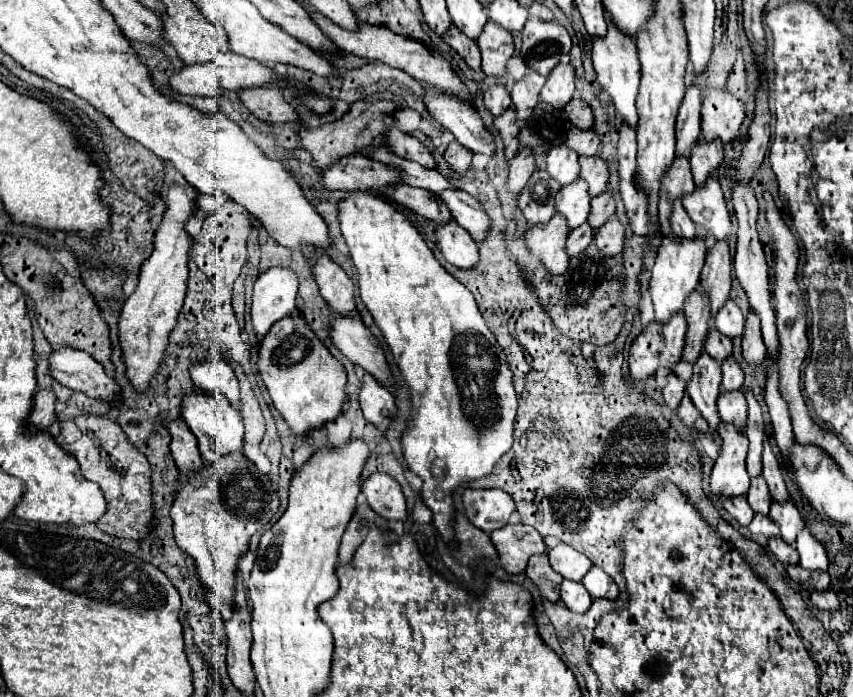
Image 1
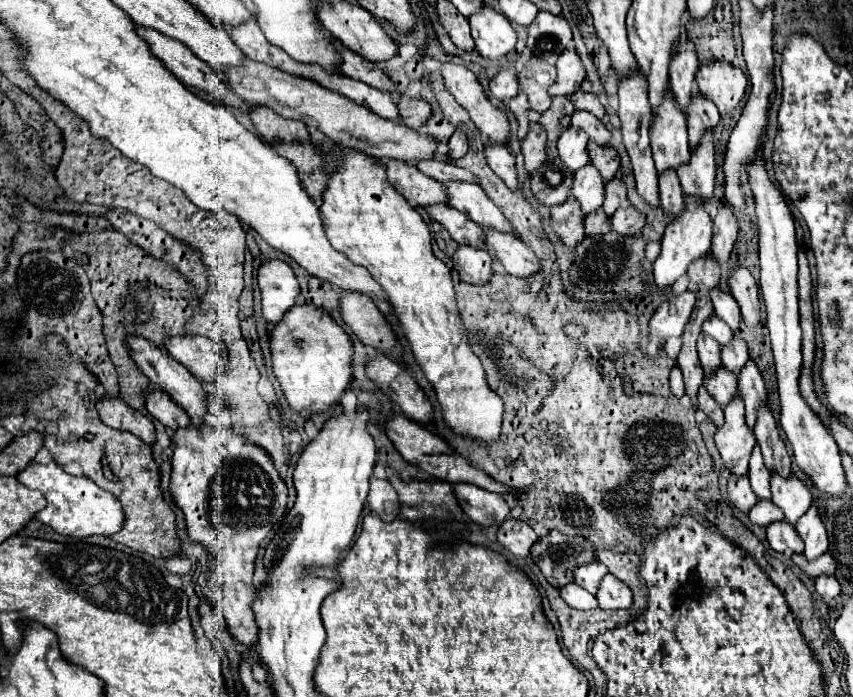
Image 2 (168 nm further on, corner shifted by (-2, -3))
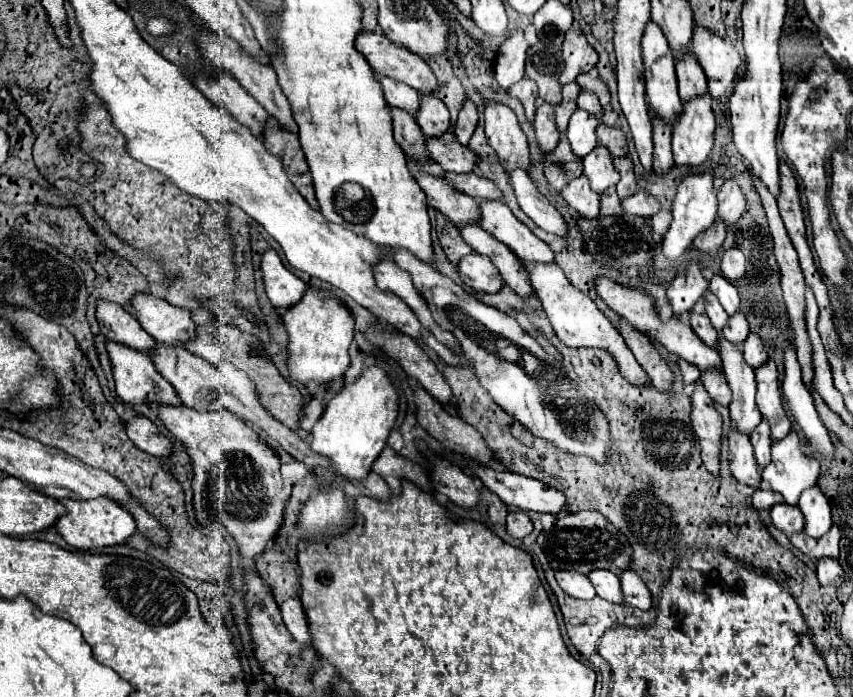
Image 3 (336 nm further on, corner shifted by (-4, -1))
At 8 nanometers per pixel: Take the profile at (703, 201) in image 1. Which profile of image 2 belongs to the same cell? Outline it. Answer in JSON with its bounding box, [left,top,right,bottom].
[676,137,714,199]

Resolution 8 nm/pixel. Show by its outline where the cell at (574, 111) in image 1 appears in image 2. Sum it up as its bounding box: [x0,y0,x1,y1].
[572,91,604,119]

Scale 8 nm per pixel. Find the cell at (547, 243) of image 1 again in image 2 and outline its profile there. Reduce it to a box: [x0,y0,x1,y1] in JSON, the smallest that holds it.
[550,197,584,247]

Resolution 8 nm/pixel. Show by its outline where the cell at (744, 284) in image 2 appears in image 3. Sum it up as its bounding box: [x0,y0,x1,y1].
[722,247,746,279]

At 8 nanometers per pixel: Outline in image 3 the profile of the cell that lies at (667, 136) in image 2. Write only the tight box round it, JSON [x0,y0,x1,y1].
[642,21,682,125]

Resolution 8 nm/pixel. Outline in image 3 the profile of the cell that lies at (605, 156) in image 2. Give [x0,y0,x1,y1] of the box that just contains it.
[596,125,628,157]

